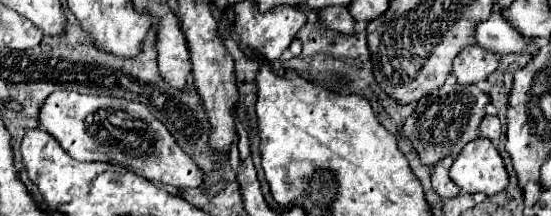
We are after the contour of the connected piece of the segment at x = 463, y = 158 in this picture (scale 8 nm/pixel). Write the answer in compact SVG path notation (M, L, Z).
M489 138L469 142L451 166L451 180L467 192L483 192L487 196L501 192L507 182L503 158Z

